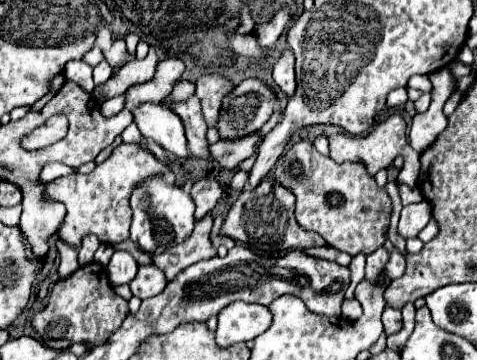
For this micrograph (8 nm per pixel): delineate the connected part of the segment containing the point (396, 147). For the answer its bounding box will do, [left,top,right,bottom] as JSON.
[328,115,420,184]

